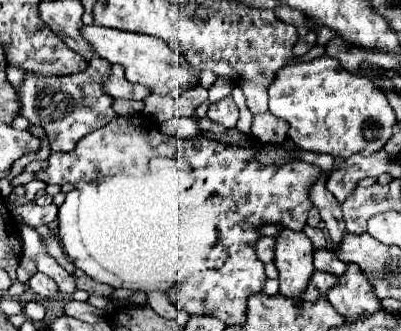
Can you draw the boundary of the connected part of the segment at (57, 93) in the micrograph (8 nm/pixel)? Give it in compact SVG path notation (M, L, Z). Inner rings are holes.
M95 56L85 72L71 76L39 76L25 74L25 82L19 90L21 114L35 126L43 126L51 152L71 152L75 144L109 124L117 114L113 110L113 100L103 92L103 78L111 72L111 64L101 56Z

